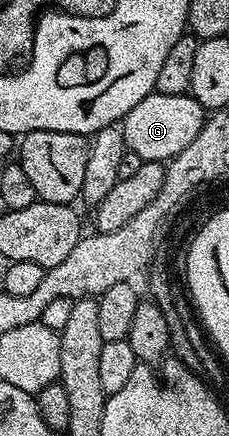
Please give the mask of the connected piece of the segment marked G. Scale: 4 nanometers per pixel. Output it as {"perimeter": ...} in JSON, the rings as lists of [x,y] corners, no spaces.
{"perimeter":[[[152,92],[140,99],[132,111],[128,111],[128,115],[120,122],[120,128],[127,150],[140,155],[142,162],[169,163],[176,155],[180,155],[180,151],[184,151],[184,147],[188,147],[188,143],[192,143],[192,139],[196,139],[196,135],[200,135],[207,116],[207,110],[189,93],[164,95]]]}

